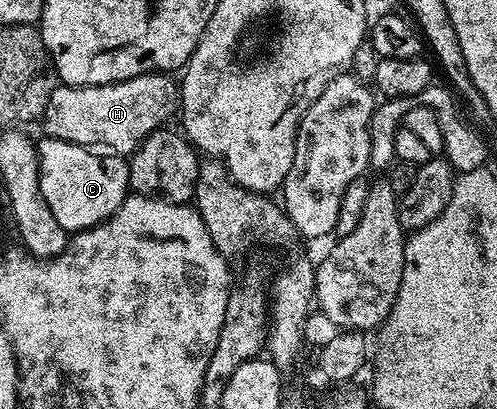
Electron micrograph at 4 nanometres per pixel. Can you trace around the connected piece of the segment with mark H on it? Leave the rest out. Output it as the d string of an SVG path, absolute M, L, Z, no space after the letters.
M169 73L141 74L127 82L107 86L67 86L59 84L48 100L40 126L51 138L59 138L87 148L112 148L119 156L129 156L154 130L161 130L180 106L180 86Z

